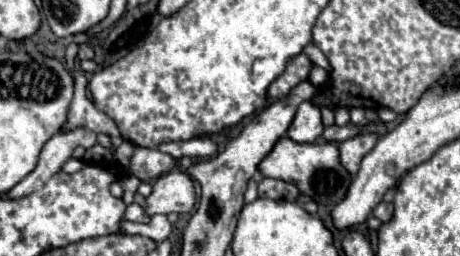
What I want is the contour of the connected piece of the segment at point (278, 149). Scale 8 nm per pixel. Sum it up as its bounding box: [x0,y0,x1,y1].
[260,138,354,204]

